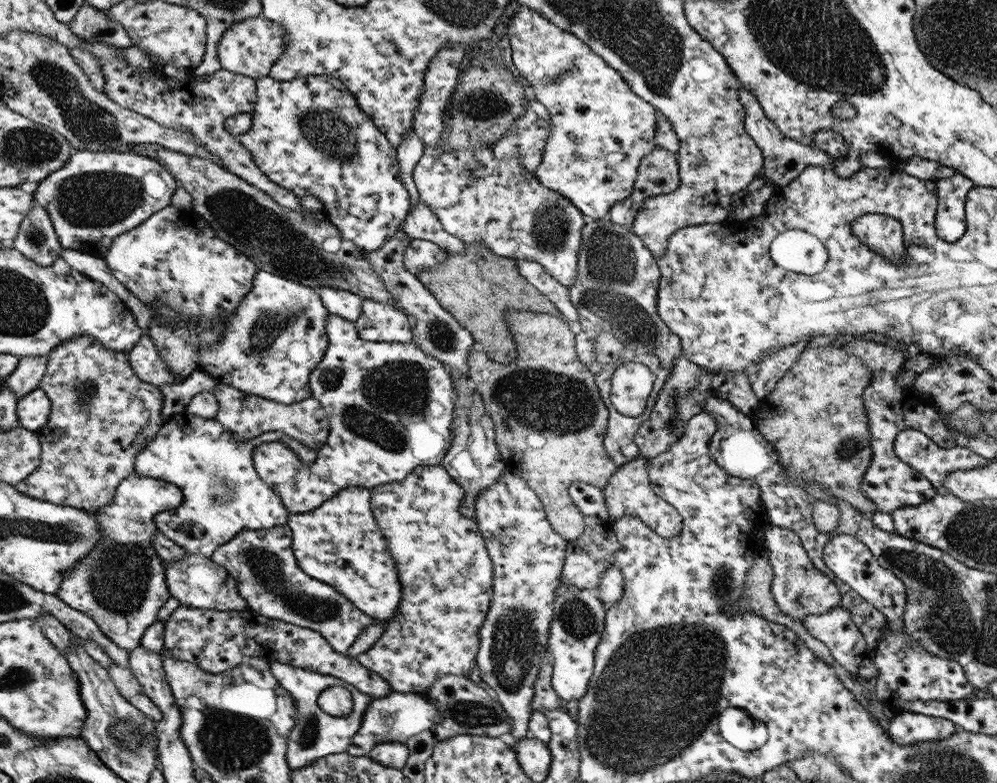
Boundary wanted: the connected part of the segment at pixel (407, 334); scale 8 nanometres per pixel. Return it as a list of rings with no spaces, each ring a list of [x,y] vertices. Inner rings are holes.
[[[366,298],[362,308],[361,318],[355,322],[362,340],[409,343],[413,339],[412,317],[402,307]]]

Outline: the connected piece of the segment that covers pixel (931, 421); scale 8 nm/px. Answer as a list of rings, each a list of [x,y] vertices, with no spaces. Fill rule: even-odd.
[[[864,336],[855,339],[846,337],[841,341],[843,345],[840,348],[861,358],[873,372],[873,380],[863,392],[873,453],[870,466],[861,482],[862,493],[883,513],[891,513],[906,506],[918,506],[932,500],[936,494],[932,483],[921,472],[906,464],[901,457],[896,456],[895,440],[900,432],[912,428],[925,434],[940,448],[954,448],[957,446],[954,434],[942,422],[936,407],[914,386],[903,388],[897,383],[899,370],[904,369],[906,358],[895,343],[887,341],[887,345],[882,345],[879,341],[870,341],[869,337]]]

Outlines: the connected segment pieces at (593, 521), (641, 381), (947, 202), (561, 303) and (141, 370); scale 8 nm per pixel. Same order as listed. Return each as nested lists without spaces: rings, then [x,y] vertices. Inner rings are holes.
[[[576,481],[570,485],[570,497],[574,505],[582,512],[585,518],[585,532],[569,542],[569,551],[566,556],[565,572],[562,575],[563,585],[578,585],[578,588],[596,589],[601,578],[612,565],[616,564],[616,553],[620,551],[621,541],[613,532],[614,521],[608,515],[604,490],[594,485]]]
[[[630,362],[620,365],[611,378],[609,402],[622,414],[631,417],[644,414],[654,377],[643,364]]]
[[[957,174],[948,178],[936,179],[937,187],[937,211],[935,216],[935,229],[938,238],[948,243],[954,243],[962,238],[966,232],[965,202],[968,191],[975,185],[972,180],[963,174]]]
[[[515,259],[515,264],[517,264],[518,272],[556,305],[563,321],[576,322],[577,310],[570,300],[568,287],[564,287],[553,276],[550,276],[539,262]]]
[[[146,334],[128,352],[133,371],[150,384],[180,384],[185,378],[175,378],[164,360],[159,356],[157,344]]]

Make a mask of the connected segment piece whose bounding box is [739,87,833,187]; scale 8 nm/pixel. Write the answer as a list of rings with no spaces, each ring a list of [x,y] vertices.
[[[740,88],[739,97],[745,106],[745,131],[754,140],[763,155],[763,179],[769,179],[773,185],[783,187],[794,180],[794,177],[798,176],[805,168],[824,167],[833,162],[833,158],[826,152],[813,146],[796,143],[794,140],[790,140],[791,138],[784,136],[764,114],[758,99],[748,89]]]

